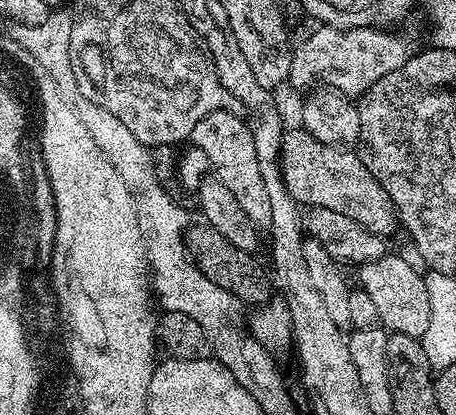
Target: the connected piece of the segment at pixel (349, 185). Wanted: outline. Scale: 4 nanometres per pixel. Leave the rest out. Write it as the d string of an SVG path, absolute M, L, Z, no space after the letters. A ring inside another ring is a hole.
M295 126L295 129L284 131L283 145L279 155L279 168L283 172L283 181L287 187L287 192L301 206L314 206L325 210L337 210L337 214L345 214L345 218L353 218L365 230L373 234L387 238L390 232L400 227L401 221L398 212L395 210L395 203L385 194L385 186L373 178L369 166L363 161L362 155L358 151L352 150L347 146L336 146L326 144L313 134L304 132L302 127Z

